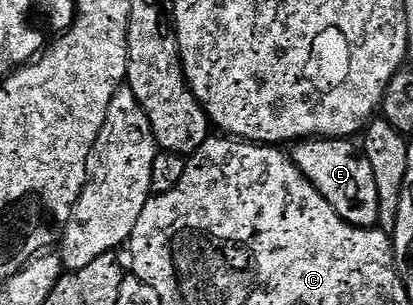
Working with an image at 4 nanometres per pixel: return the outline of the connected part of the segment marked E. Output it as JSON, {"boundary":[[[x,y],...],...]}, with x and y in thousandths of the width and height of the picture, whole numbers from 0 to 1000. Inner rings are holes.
{"boundary":[[[758,452],[734,459],[707,518],[741,587],[806,672],[828,718],[857,744],[908,748],[925,718],[908,554],[884,498],[850,459]]]}

